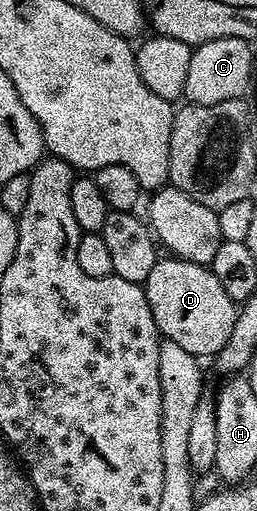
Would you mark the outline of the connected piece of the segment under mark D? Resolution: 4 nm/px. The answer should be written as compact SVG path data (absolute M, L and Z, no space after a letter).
M175 256L161 257L142 283L142 298L150 304L154 324L161 335L192 355L215 356L234 332L237 303L226 296L222 284L218 284L218 276L199 262L187 262Z

